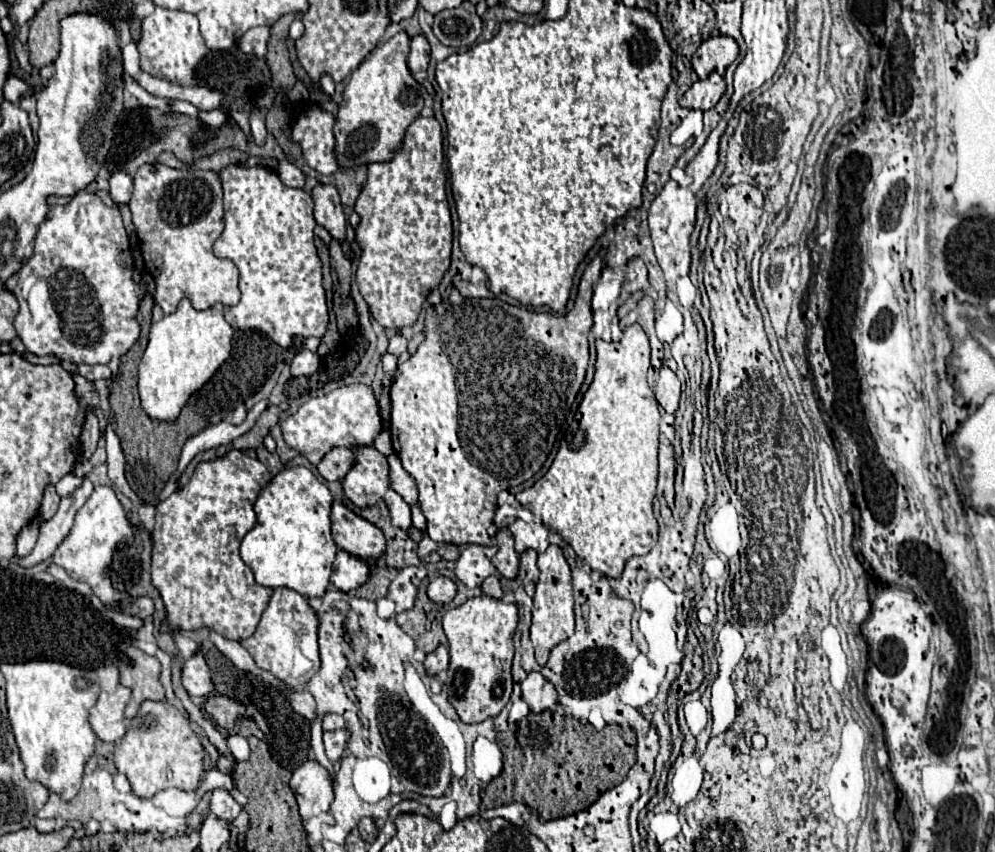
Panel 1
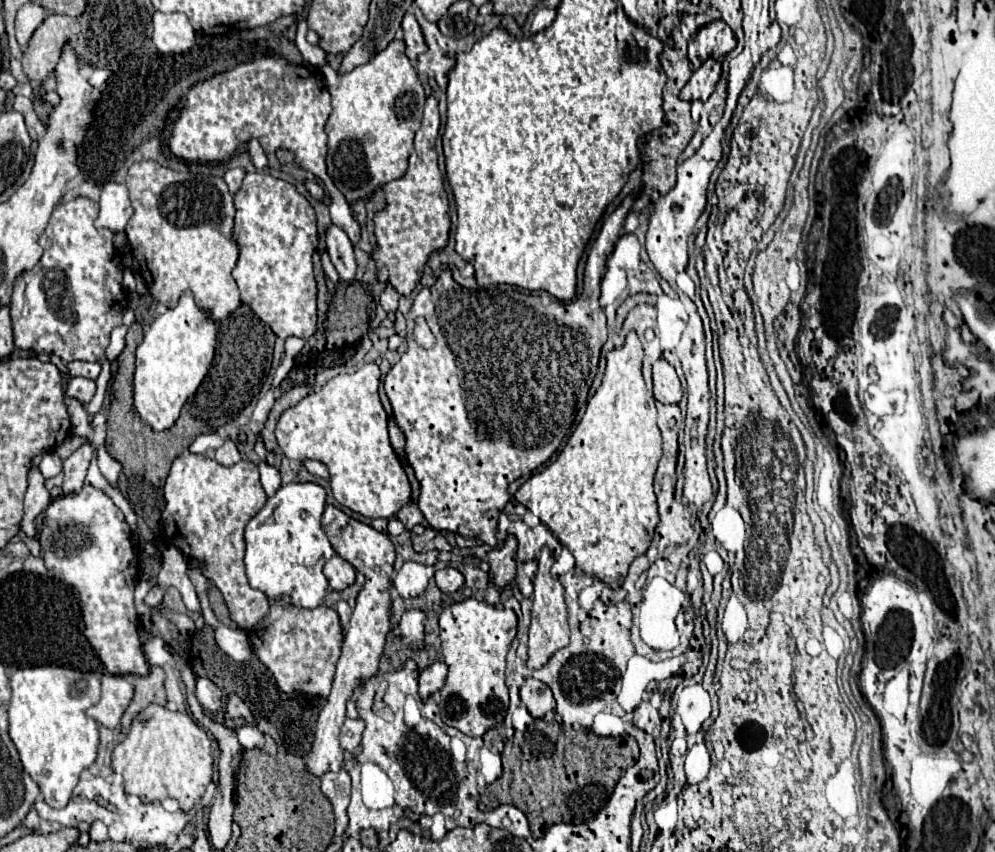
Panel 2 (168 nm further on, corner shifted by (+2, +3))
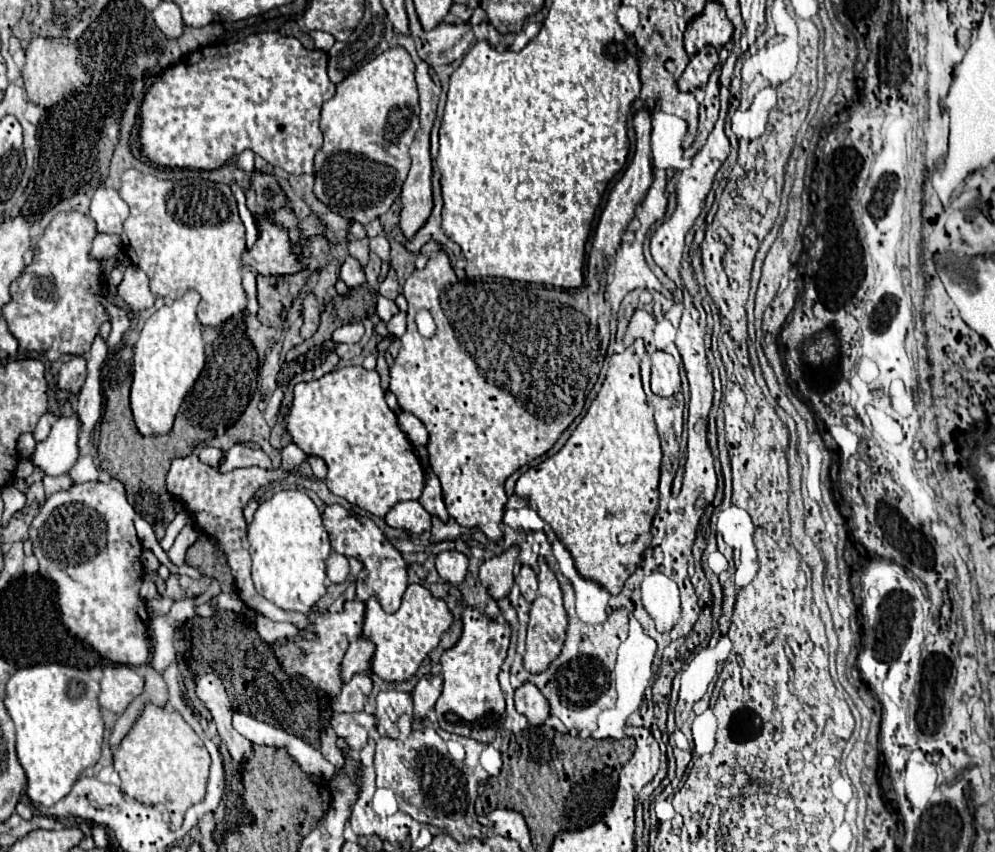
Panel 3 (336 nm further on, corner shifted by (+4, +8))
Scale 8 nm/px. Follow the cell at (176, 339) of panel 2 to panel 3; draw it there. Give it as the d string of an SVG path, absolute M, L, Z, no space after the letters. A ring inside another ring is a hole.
M189 291L181 299L163 305L147 319L135 343L131 409L141 435L165 435L171 431L183 397L205 367L205 343L195 315L197 303L199 295Z

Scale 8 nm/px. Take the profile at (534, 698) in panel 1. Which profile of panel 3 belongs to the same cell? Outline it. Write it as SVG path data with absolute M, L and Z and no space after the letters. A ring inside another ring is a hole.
M523 683L515 691L515 707L529 719L531 725L541 725L549 717L549 701L533 683Z

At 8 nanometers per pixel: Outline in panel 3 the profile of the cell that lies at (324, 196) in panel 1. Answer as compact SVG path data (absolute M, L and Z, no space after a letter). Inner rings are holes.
M347 257L341 263L341 267L339 267L339 279L343 279L347 287L359 287L361 283L365 283L363 267L359 265L359 261L355 257Z

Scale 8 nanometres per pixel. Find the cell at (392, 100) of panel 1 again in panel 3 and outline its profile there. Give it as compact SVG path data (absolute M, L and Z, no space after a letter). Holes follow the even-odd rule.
M391 47L387 49L385 53L381 53L379 57L375 57L373 61L369 61L367 65L363 65L359 71L347 75L339 85L337 85L337 93L333 99L325 101L323 103L323 109L321 109L321 131L323 131L323 147L321 151L317 153L317 159L315 159L315 195L319 201L323 201L331 211L339 213L341 217L345 219L351 219L351 221L359 221L361 225L367 225L369 221L377 219L379 215L387 213L389 207L393 205L393 201L399 197L401 193L401 185L405 181L405 175L409 171L409 165L411 165L411 157L409 157L409 147L413 143L413 137L419 129L419 93L417 93L417 83L415 83L415 63L411 61L409 53L403 49L403 47Z

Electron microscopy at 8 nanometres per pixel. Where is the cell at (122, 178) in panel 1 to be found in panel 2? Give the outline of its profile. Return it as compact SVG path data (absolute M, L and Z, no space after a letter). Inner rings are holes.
M119 182L103 184L99 198L99 218L95 220L95 226L109 228L113 234L117 234L125 230L131 216L133 216L133 206L129 202L127 186Z

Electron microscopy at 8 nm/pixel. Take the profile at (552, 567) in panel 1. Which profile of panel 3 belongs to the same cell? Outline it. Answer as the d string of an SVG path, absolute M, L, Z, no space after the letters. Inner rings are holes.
M539 559L539 589L537 589L537 599L531 603L531 615L529 615L529 625L527 625L525 657L523 665L531 673L541 673L549 667L549 663L561 653L565 633L567 633L567 613L563 609L563 593L561 587L553 575L553 571L547 567L545 559Z

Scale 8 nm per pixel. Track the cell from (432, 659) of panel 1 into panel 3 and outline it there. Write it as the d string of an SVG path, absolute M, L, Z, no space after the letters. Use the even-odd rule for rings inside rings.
M425 675L419 679L419 683L413 689L413 701L415 701L415 717L425 719L427 711L435 707L437 697L441 695L443 679L439 675Z

